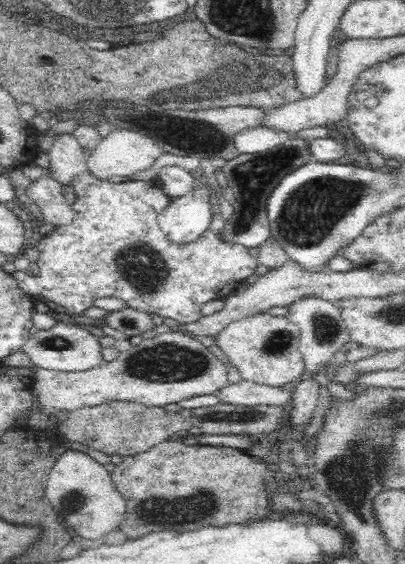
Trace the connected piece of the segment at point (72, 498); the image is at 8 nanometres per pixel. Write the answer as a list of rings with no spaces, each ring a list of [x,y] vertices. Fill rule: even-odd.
[[[70,450],[58,457],[49,472],[45,497],[57,516],[64,518],[68,527],[91,544],[99,542],[110,531],[118,530],[127,511],[124,498],[114,488],[111,474],[103,465],[77,450]]]

